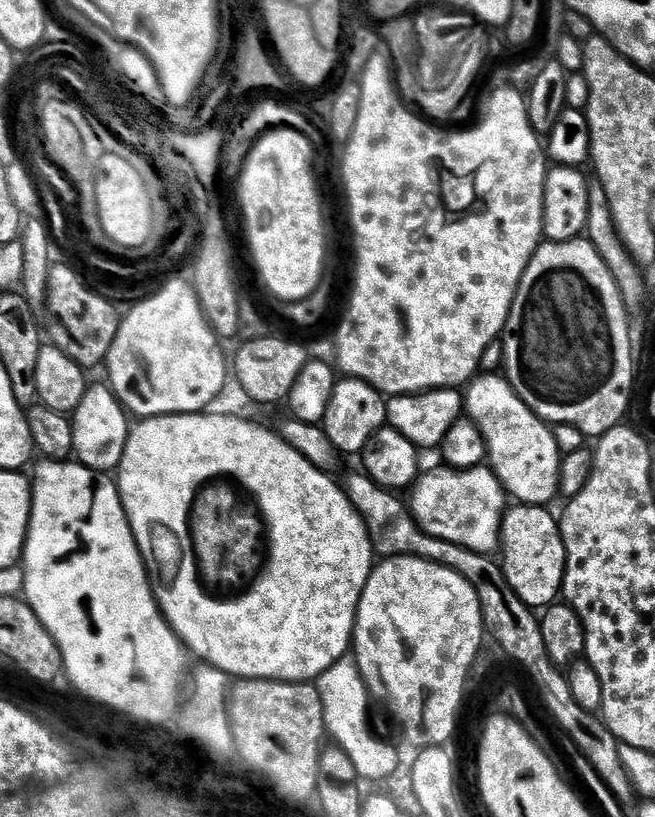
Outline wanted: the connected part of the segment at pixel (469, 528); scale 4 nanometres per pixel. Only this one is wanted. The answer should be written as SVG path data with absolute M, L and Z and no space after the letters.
M451 467L425 471L412 485L410 511L416 527L434 538L464 547L467 552L492 554L501 547L504 514L510 504L505 487L491 467Z

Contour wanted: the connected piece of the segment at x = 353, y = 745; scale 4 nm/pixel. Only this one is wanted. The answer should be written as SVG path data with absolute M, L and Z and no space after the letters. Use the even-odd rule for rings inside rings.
M347 655L317 677L316 685L324 704L324 722L327 733L332 736L337 747L349 756L355 766L357 777L363 781L385 782L396 771L400 752L378 740L370 730L368 720L369 689L361 676L353 655Z

